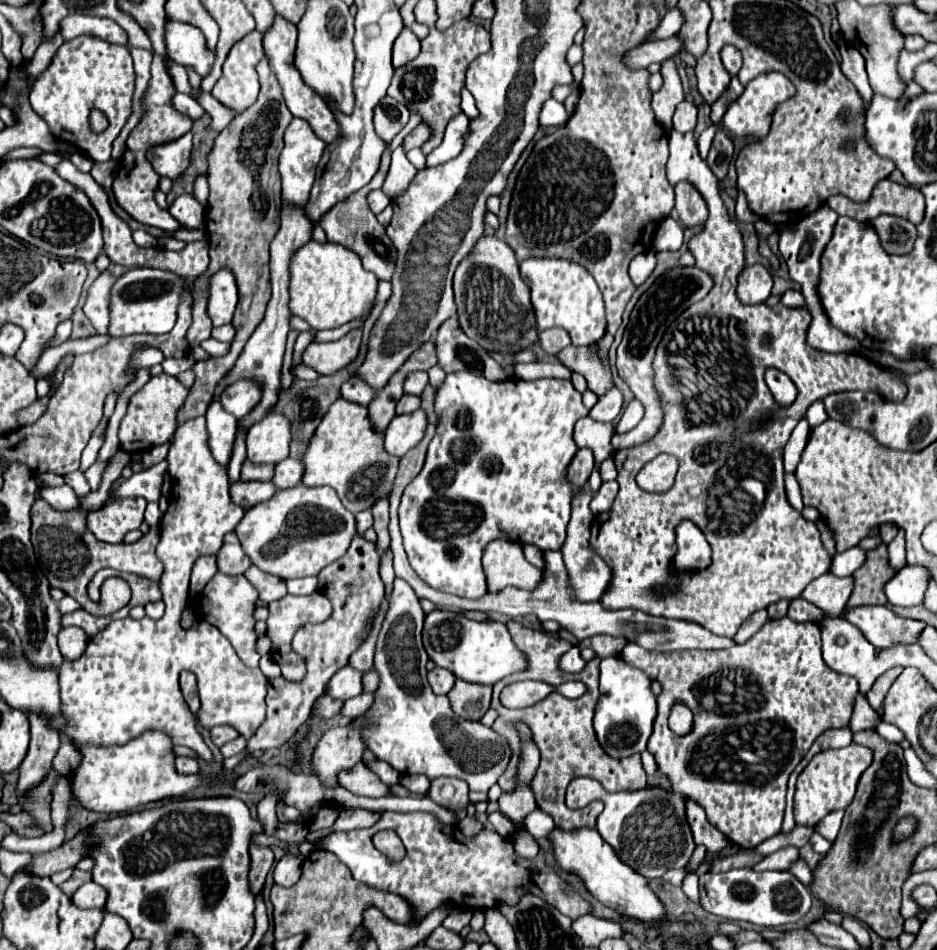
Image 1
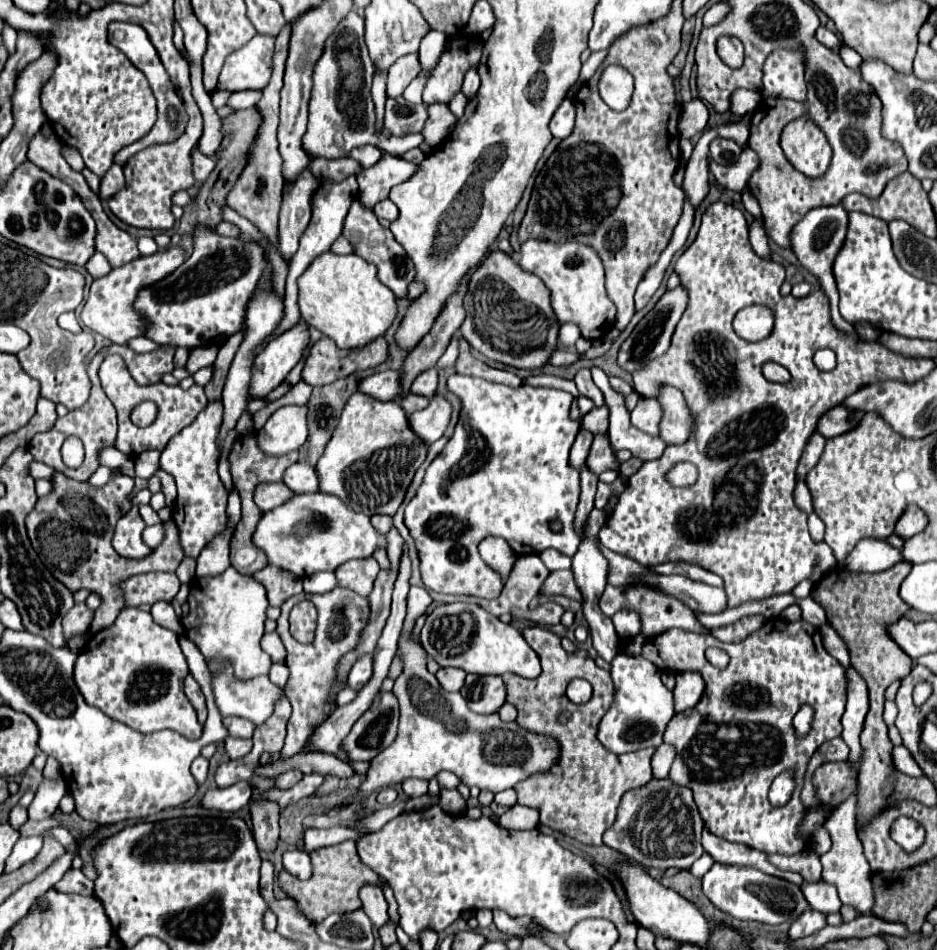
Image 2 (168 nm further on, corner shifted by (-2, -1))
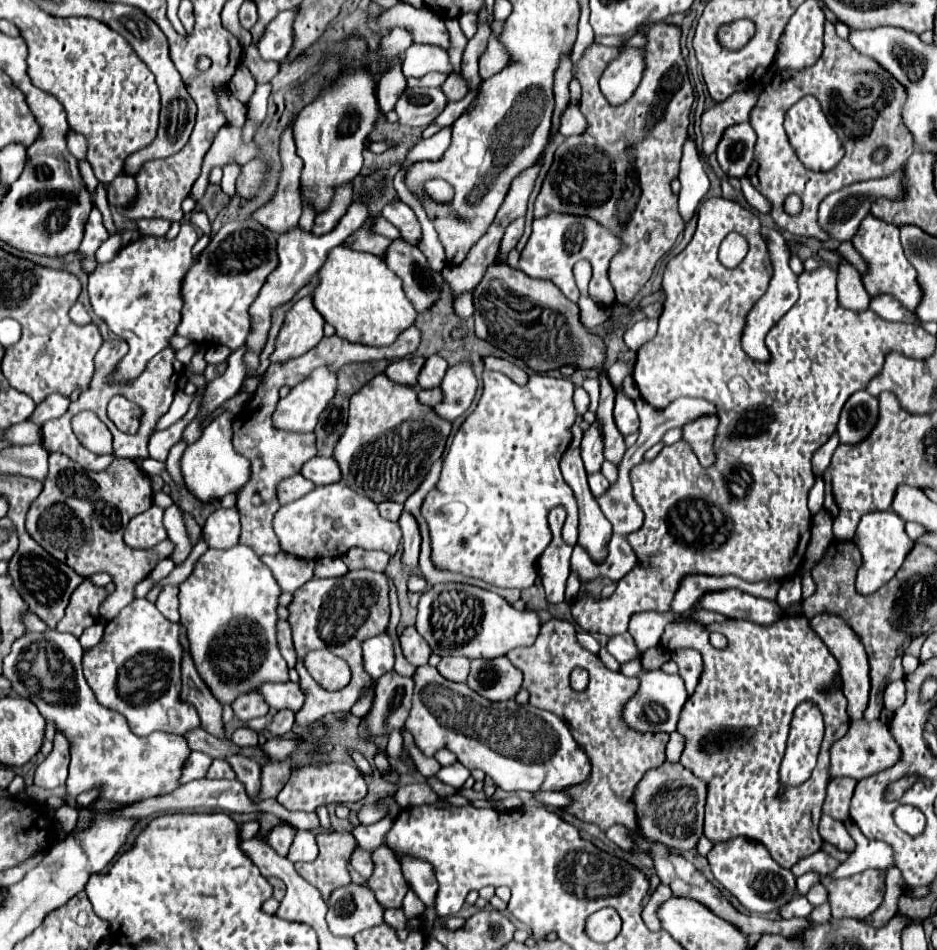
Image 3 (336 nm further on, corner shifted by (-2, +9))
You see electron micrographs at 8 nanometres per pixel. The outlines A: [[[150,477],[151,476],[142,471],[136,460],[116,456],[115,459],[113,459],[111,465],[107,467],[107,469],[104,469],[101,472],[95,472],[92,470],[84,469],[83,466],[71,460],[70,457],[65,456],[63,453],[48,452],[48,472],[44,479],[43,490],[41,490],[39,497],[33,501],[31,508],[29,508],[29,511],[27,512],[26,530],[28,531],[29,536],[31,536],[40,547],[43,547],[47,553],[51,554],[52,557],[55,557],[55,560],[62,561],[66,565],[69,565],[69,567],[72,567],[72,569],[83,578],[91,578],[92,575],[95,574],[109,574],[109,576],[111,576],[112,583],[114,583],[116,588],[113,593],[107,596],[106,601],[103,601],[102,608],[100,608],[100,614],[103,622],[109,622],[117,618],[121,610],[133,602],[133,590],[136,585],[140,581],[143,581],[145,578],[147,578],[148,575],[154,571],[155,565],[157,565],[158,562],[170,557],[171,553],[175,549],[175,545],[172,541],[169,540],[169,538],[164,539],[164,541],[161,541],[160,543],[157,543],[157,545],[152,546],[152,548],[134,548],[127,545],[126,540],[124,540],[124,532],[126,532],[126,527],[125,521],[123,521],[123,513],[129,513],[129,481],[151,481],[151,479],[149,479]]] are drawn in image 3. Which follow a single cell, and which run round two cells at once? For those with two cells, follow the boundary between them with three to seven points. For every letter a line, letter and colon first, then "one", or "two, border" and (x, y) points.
A: one

